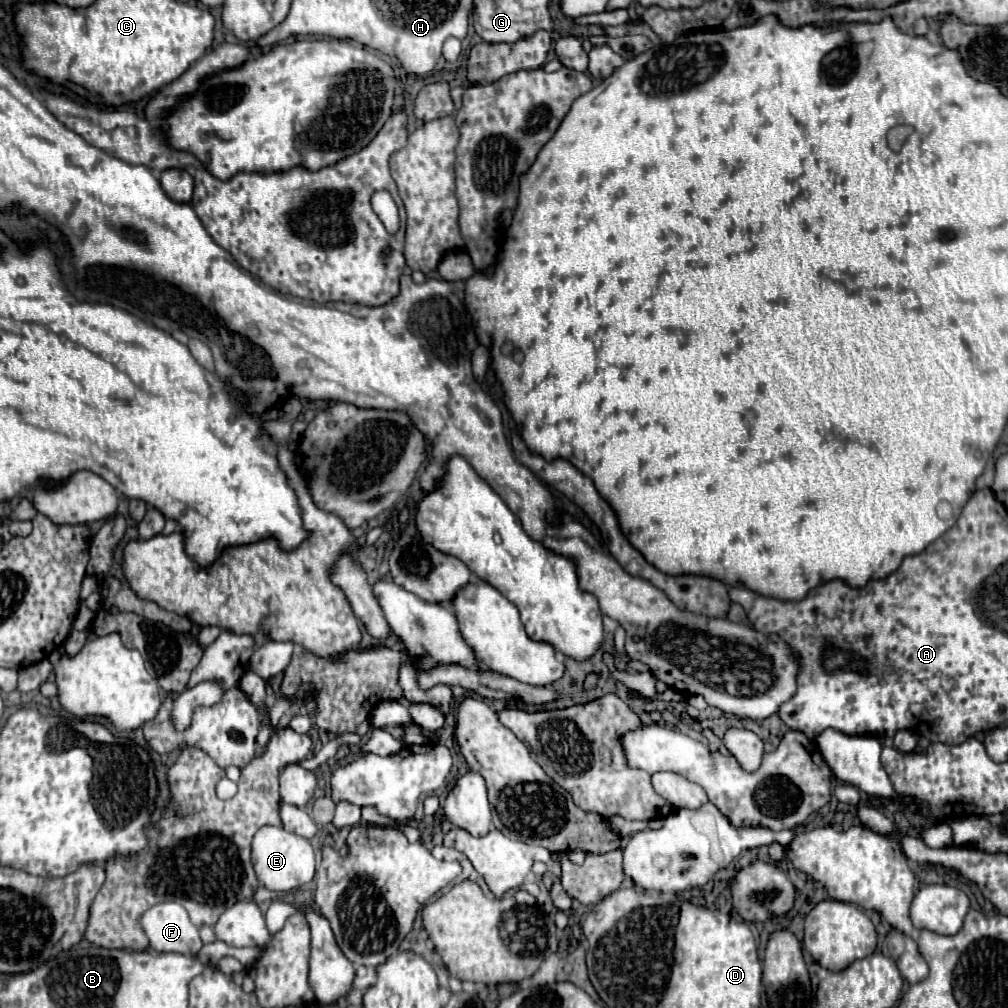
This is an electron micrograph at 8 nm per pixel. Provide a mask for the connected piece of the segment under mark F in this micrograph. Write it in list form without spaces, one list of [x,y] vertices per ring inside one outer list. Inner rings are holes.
[[[176,901],[154,905],[144,913],[142,927],[156,953],[196,955],[202,947],[196,925],[192,925],[186,909]]]

